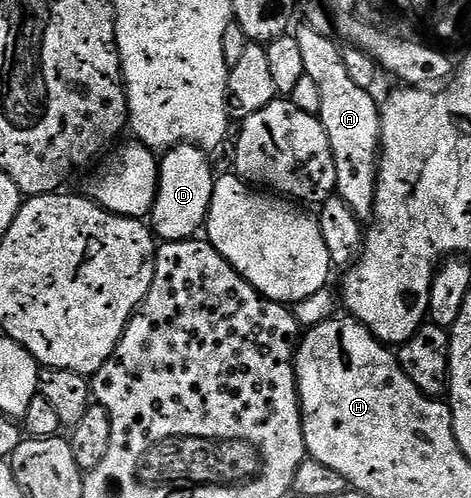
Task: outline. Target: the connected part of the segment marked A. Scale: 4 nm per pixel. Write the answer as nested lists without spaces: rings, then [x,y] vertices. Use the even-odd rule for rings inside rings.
[[[301,25],[295,31],[306,74],[322,95],[322,108],[318,115],[326,140],[330,140],[330,152],[334,156],[336,193],[361,220],[371,219],[376,206],[376,168],[380,160],[380,108],[381,103],[364,86],[352,79],[340,50],[332,38],[318,36],[310,28]]]

